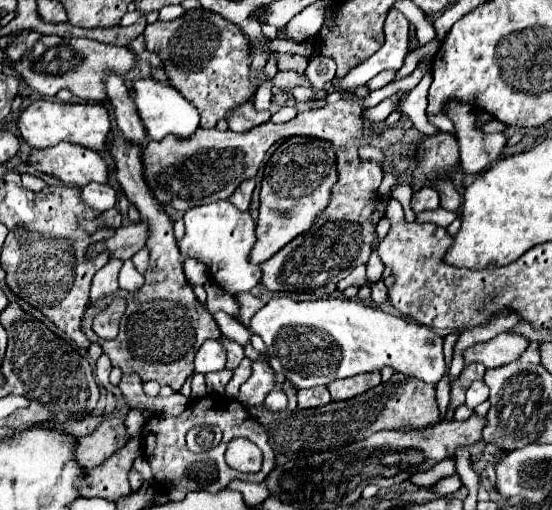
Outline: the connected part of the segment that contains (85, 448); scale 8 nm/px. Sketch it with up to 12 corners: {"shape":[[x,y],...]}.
{"shape":[[120,417],[80,437],[78,463],[94,469],[130,441]]}

